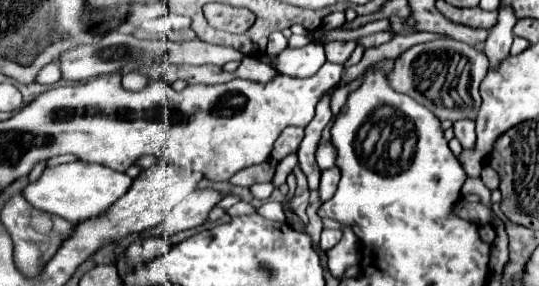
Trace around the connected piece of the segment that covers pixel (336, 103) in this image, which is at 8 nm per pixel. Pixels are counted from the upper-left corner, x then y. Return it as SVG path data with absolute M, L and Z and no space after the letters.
M361 75L361 77L357 77L355 81L351 81L351 83L343 85L343 87L339 87L339 89L333 93L333 97L331 97L331 111L333 111L334 116L336 116L337 113L341 111L341 107L345 105L345 99L349 97L349 93L351 93L351 91L355 91L361 83L363 83L363 75Z

